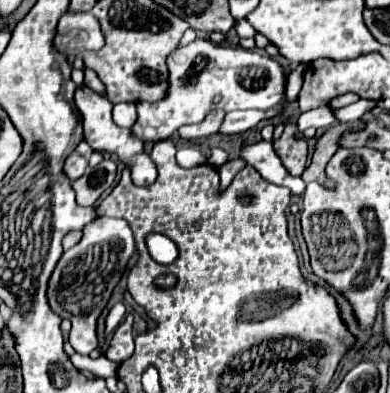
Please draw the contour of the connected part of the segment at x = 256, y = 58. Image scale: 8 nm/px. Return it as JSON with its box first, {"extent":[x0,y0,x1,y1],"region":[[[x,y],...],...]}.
{"extent":[132,39,284,143],"region":[[[194,39],[190,45],[186,47],[178,47],[174,49],[174,53],[170,53],[170,57],[166,59],[168,63],[168,91],[166,97],[162,101],[156,103],[146,103],[146,101],[138,101],[136,103],[136,111],[138,111],[138,119],[132,125],[132,135],[144,143],[158,143],[164,139],[170,139],[182,125],[188,123],[198,123],[204,119],[206,111],[212,109],[212,99],[214,95],[220,95],[220,105],[224,111],[232,111],[232,109],[272,109],[274,105],[278,105],[284,97],[284,67],[280,63],[276,63],[272,57],[268,57],[266,53],[254,53],[254,51],[246,51],[242,47],[224,47],[218,43],[212,43],[208,39]]]}

